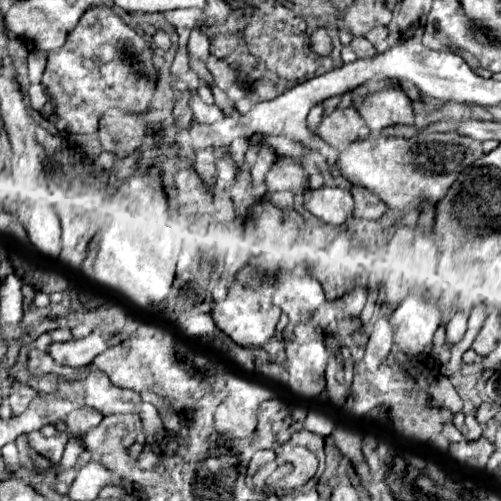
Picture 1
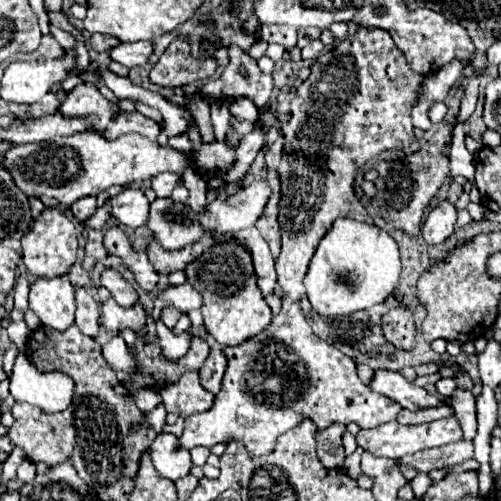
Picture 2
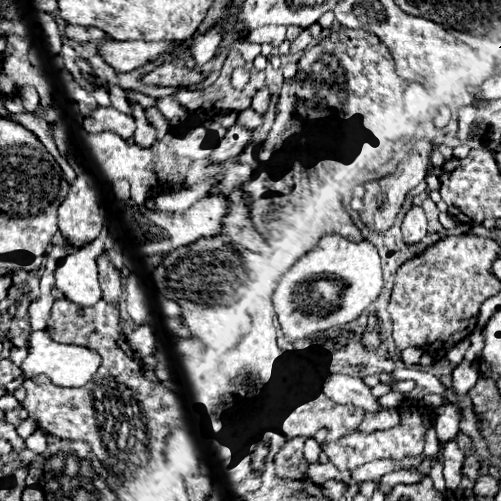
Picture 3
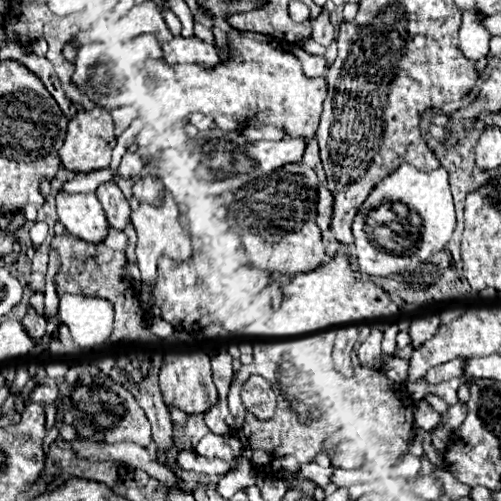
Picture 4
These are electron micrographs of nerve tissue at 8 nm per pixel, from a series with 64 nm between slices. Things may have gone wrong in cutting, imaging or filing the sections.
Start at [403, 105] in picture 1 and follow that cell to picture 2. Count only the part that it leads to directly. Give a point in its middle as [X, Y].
[84, 101]

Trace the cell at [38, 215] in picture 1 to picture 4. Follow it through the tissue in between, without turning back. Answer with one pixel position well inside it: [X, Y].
[491, 149]

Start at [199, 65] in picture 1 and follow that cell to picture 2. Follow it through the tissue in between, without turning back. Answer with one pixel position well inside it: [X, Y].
[242, 108]

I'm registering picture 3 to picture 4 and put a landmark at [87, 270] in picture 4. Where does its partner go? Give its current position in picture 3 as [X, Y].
[73, 323]

